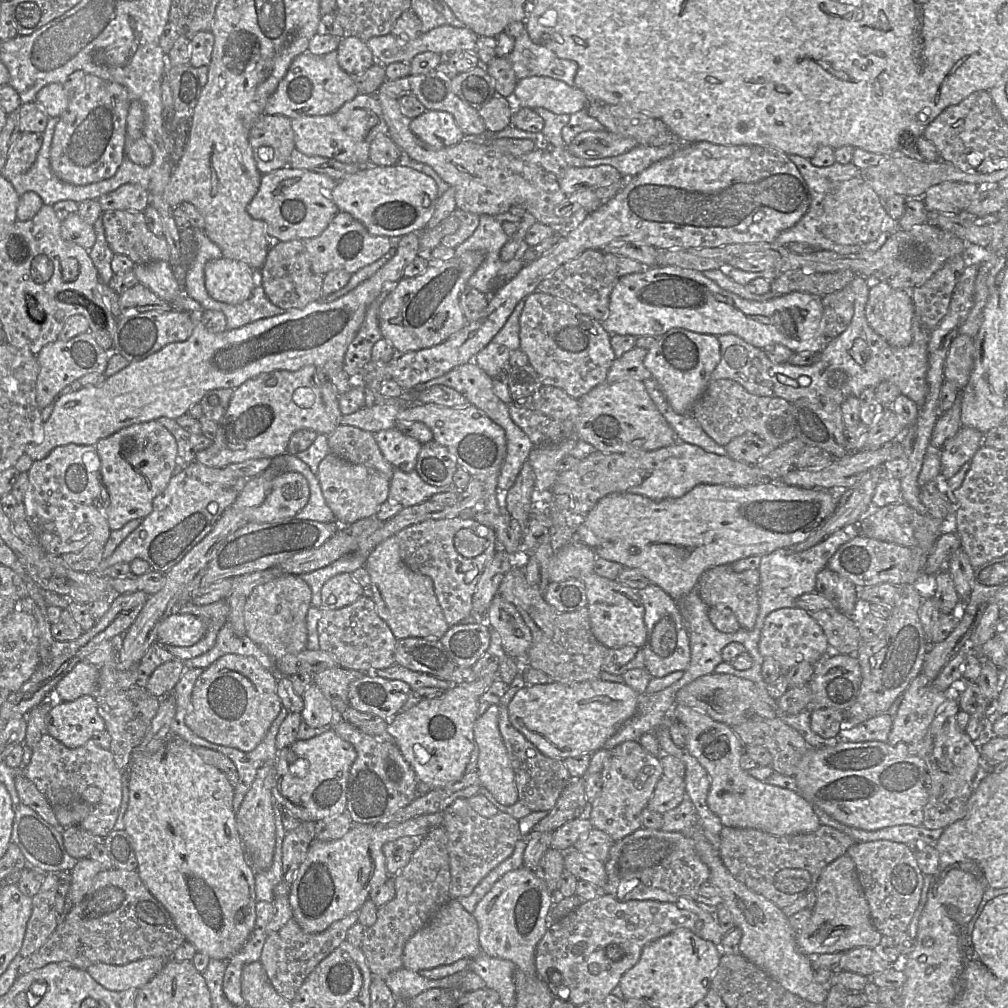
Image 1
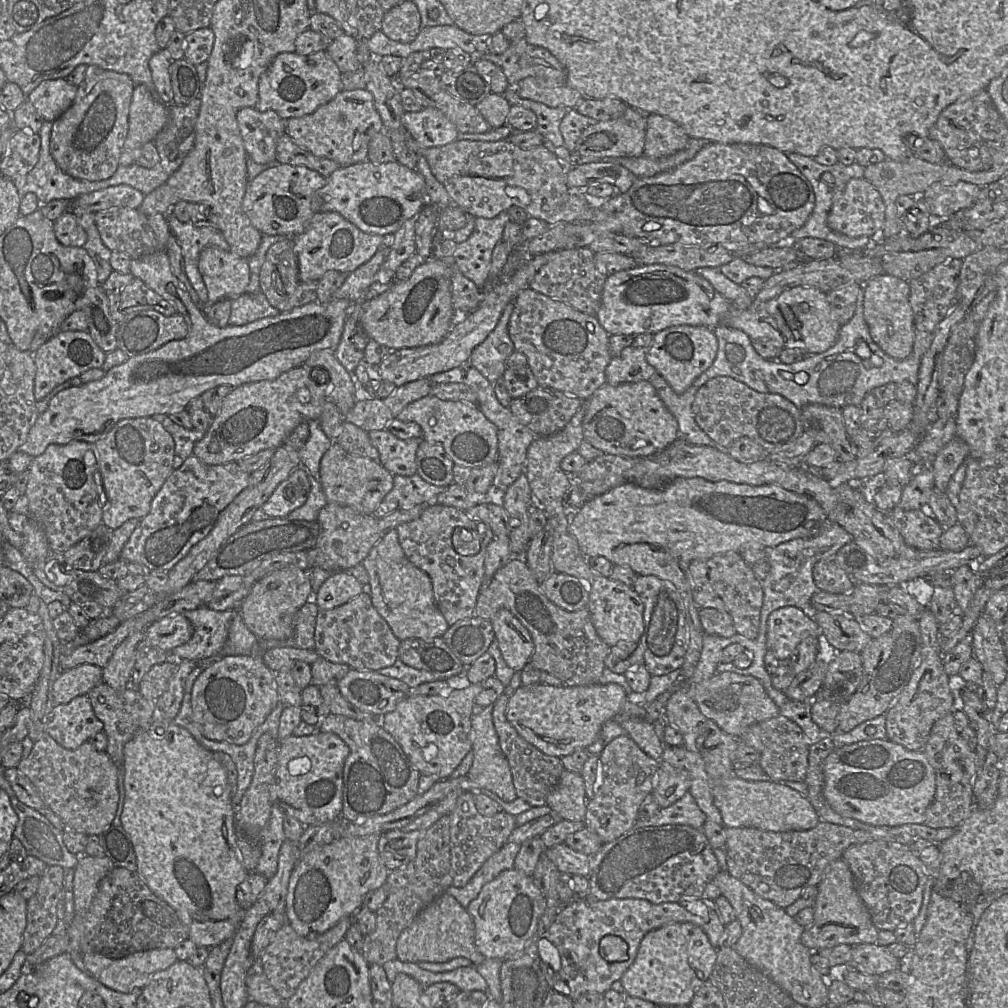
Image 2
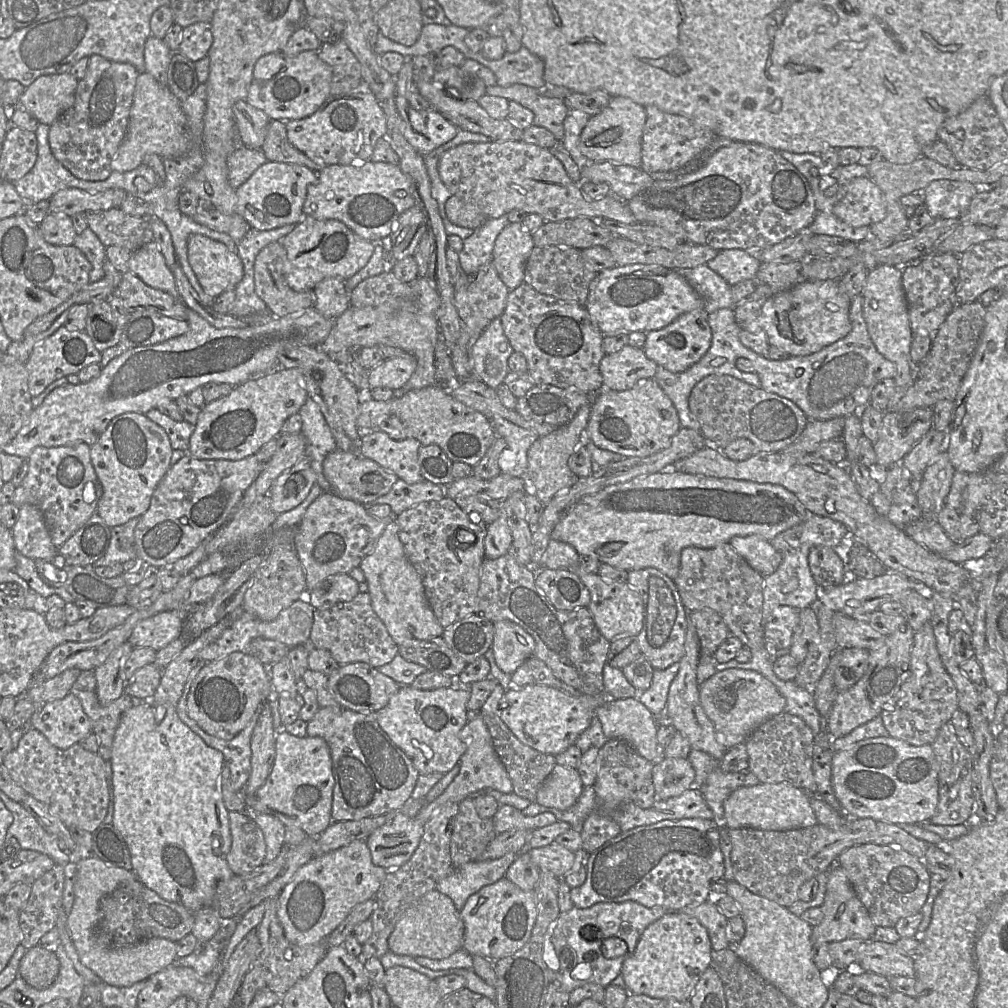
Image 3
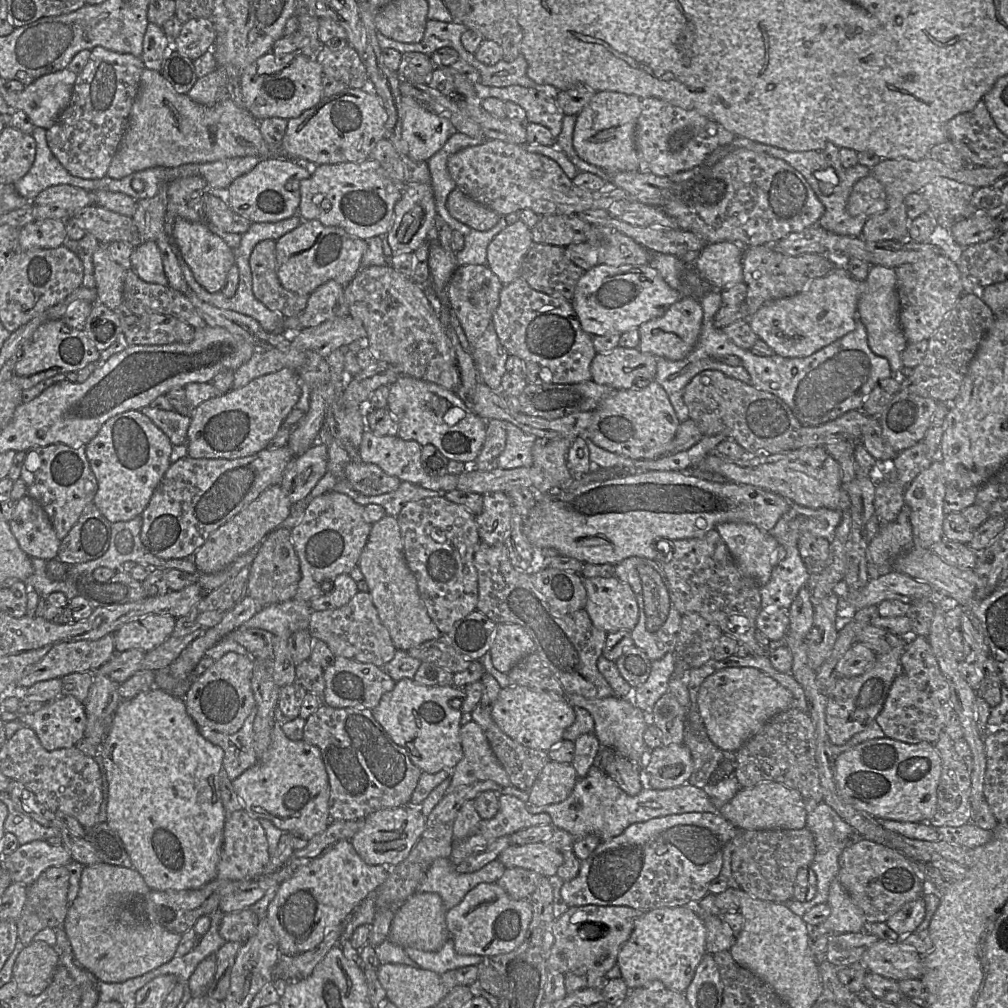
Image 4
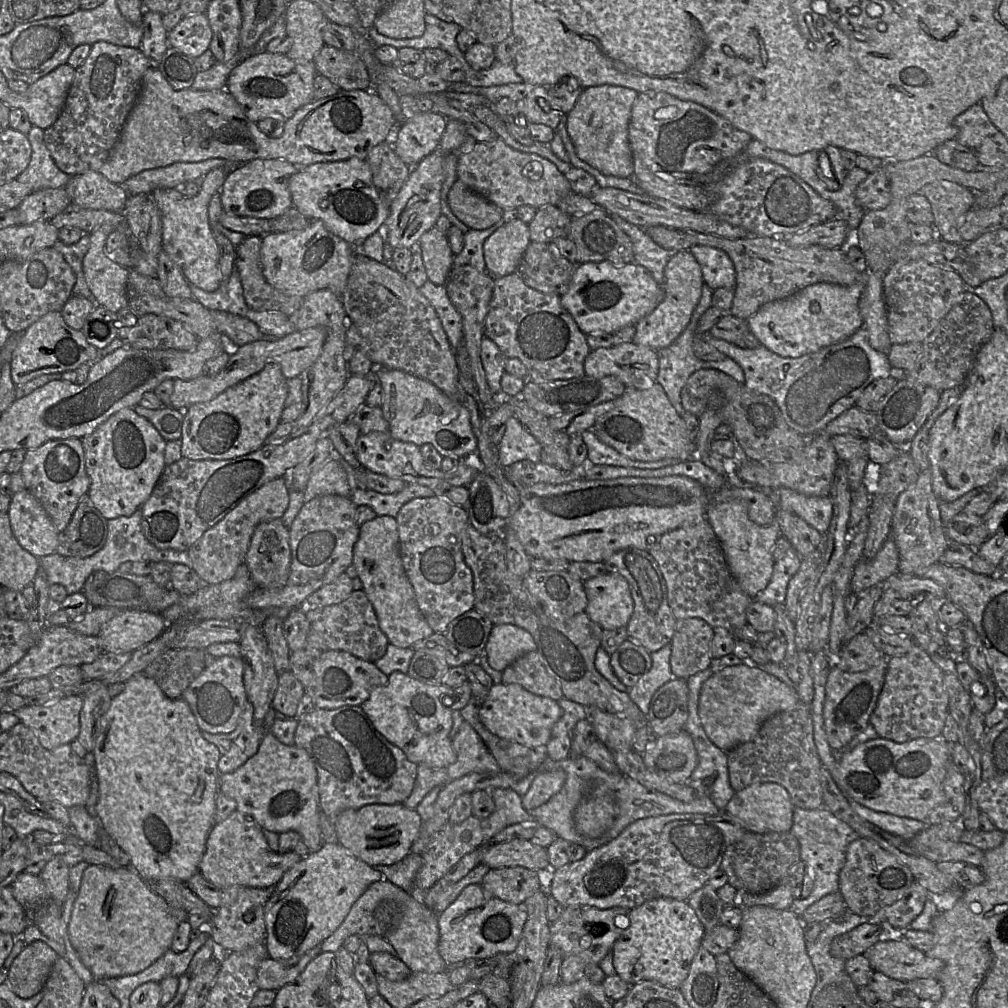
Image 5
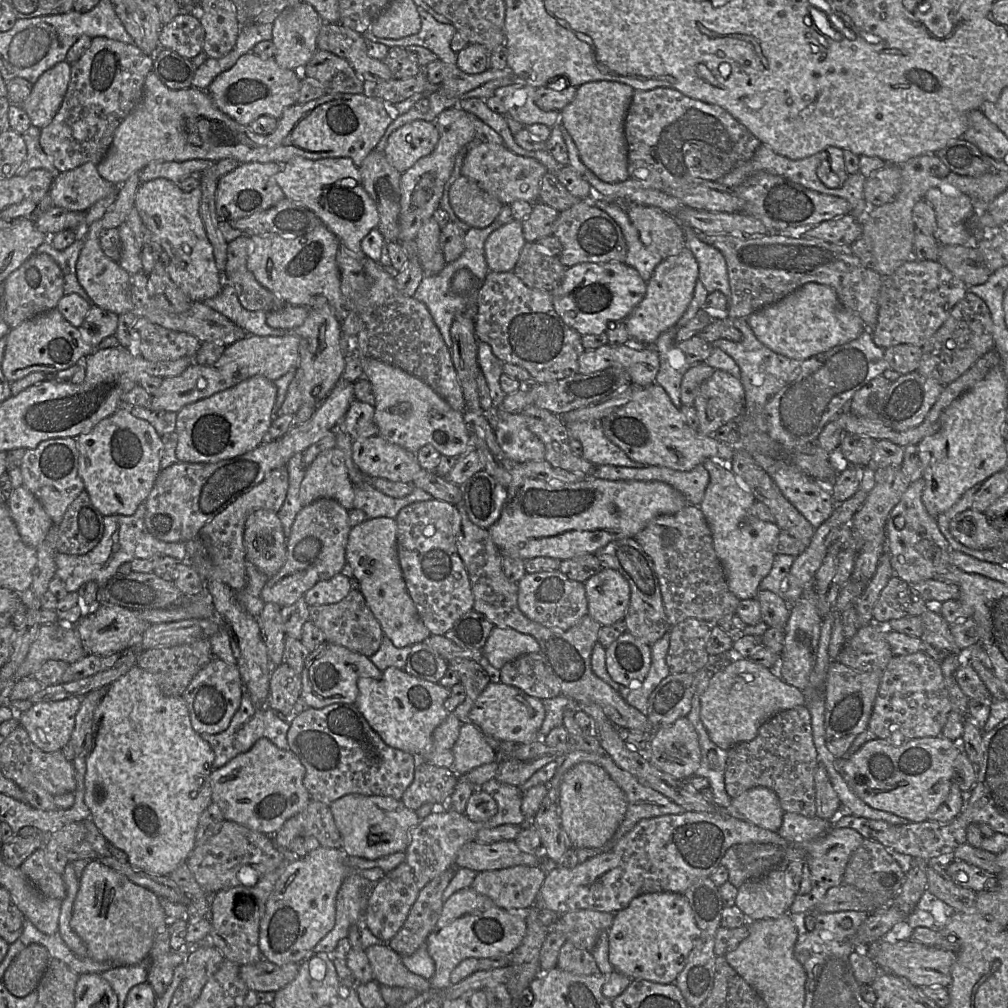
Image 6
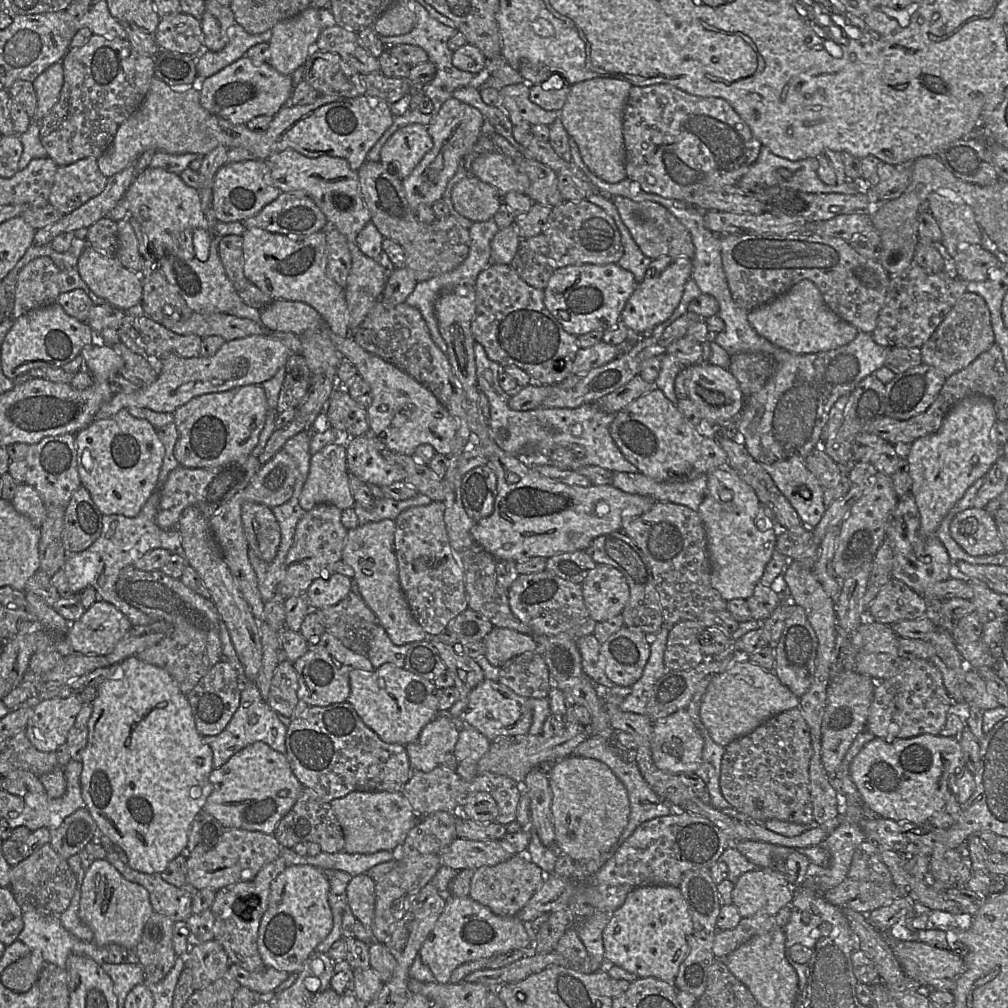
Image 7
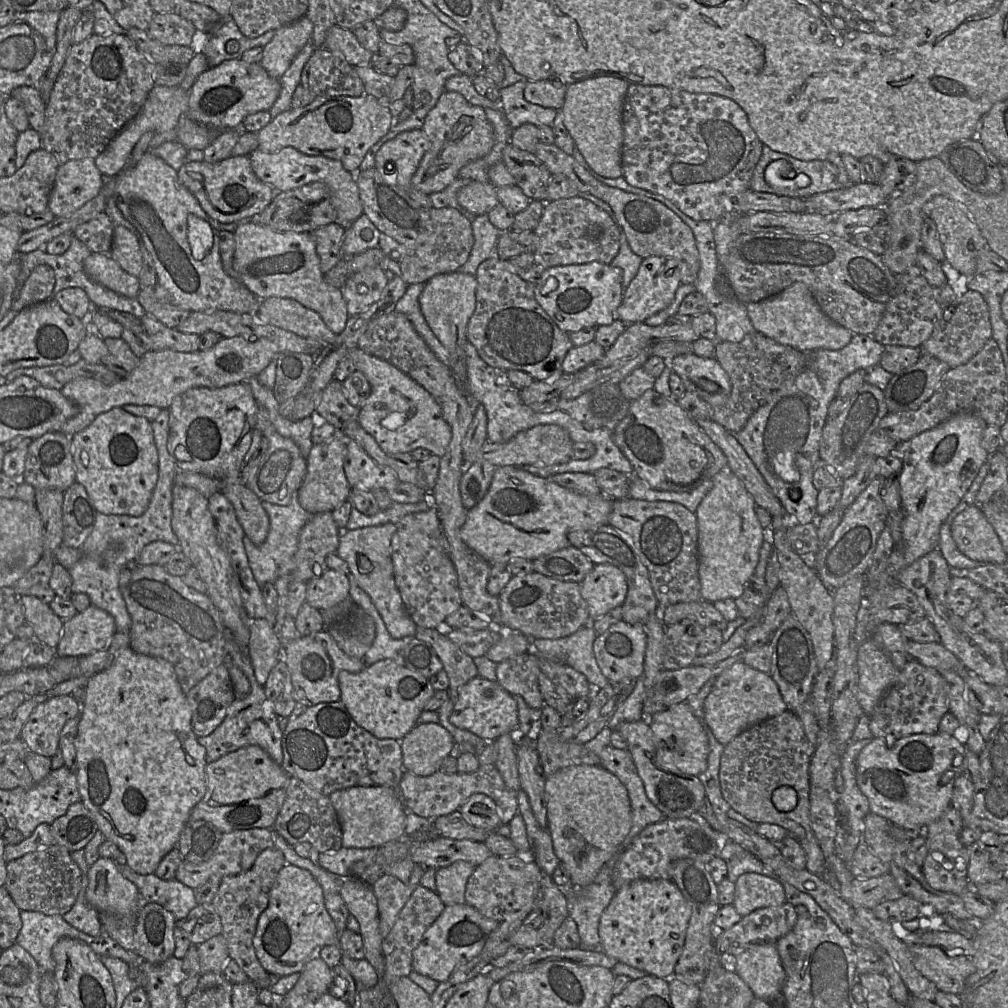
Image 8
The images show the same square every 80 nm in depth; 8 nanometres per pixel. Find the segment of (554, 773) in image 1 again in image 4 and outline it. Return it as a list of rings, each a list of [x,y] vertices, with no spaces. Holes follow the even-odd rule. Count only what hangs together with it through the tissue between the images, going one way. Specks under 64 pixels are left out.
[[[487,672],[482,676],[480,681],[483,684],[482,697],[475,709],[471,712],[472,721],[481,727],[494,755],[506,771],[511,784],[522,791],[530,792],[544,766],[551,761],[548,752],[535,750],[518,744],[498,727],[492,718],[491,712],[501,691],[501,686],[498,681]]]

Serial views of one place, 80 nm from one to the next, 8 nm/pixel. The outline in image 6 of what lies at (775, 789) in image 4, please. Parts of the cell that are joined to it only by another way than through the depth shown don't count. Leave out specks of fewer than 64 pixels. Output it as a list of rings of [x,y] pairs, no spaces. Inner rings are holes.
[[[762,786],[751,788],[732,799],[731,806],[744,820],[772,832],[778,832],[785,813],[777,794]]]

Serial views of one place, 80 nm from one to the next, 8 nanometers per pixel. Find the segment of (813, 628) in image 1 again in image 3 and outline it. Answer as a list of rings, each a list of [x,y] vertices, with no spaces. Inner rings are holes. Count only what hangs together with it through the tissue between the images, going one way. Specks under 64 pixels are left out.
[[[790,606],[773,609],[764,625],[764,636],[776,645],[777,649],[789,649],[795,628],[799,623],[800,610]]]

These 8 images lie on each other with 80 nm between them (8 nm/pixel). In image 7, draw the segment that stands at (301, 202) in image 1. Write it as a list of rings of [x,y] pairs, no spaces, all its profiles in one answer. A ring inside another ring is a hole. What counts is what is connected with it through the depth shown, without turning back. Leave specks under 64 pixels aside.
[[[265,160],[226,163],[214,177],[213,211],[219,222],[243,221],[256,215],[281,193],[279,188],[269,184],[269,168]]]

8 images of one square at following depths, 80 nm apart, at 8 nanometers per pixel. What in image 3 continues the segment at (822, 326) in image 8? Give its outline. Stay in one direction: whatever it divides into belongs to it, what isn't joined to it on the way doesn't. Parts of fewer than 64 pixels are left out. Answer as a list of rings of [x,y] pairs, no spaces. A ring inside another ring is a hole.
[[[808,280],[776,293],[764,303],[753,321],[740,326],[752,333],[765,332],[769,344],[789,356],[808,356],[844,338],[851,331],[850,305],[851,300],[839,290],[839,280]]]

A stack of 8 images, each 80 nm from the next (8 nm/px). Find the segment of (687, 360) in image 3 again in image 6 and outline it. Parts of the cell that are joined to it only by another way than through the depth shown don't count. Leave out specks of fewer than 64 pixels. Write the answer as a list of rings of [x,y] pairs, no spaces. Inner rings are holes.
[[[687,247],[679,254],[663,259],[647,282],[643,300],[625,319],[629,336],[637,343],[654,346],[658,337],[674,327],[686,312],[699,275],[698,263]]]

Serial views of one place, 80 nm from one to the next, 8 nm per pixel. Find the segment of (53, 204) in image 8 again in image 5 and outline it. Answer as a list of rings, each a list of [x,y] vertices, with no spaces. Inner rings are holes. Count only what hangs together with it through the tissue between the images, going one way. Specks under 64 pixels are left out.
[[[88,170],[84,173],[70,176],[64,188],[70,198],[71,204],[86,209],[123,212],[128,198],[128,193],[119,184],[110,182],[99,171],[94,170]]]

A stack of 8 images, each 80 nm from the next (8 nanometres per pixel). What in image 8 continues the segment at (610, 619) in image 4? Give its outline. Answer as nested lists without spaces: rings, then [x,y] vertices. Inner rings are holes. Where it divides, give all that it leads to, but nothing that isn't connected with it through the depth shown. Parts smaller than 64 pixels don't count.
[[[596,564],[592,571],[581,581],[580,593],[585,600],[590,619],[596,620],[610,610],[622,606],[625,602],[628,584],[625,574],[611,564]]]

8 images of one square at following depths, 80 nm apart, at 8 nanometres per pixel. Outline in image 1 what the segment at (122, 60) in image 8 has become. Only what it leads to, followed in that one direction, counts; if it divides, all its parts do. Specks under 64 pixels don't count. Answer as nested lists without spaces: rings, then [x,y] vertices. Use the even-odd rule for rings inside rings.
[[[86,74],[80,91],[59,117],[50,148],[50,165],[62,181],[85,185],[112,177],[125,157],[127,116],[131,100],[124,86]]]

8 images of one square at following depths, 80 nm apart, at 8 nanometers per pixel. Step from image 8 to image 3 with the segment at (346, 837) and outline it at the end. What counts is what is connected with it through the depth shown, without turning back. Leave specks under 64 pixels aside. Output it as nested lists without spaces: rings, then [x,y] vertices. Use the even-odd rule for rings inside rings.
[[[397,814],[391,822],[375,830],[366,839],[373,864],[386,870],[404,865],[419,845],[424,824]]]

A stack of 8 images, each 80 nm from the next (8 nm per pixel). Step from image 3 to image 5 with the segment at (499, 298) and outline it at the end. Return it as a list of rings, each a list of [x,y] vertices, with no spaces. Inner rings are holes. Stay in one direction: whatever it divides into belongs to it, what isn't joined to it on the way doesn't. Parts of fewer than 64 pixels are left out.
[[[470,265],[456,266],[452,268],[445,286],[451,302],[462,316],[464,343],[471,360],[473,379],[481,402],[490,412],[495,410],[495,404],[493,404],[492,391],[481,361],[481,341],[485,335],[485,319],[493,294],[494,277],[487,272],[480,272]]]

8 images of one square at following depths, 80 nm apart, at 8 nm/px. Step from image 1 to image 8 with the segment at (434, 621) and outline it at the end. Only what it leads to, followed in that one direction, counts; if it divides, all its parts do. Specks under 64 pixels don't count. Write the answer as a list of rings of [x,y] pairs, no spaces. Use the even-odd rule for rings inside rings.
[[[393,523],[345,530],[341,533],[337,554],[348,564],[357,585],[372,600],[391,637],[402,639],[415,637],[417,625],[408,614],[395,583],[392,562],[392,538],[395,532],[396,525]]]

